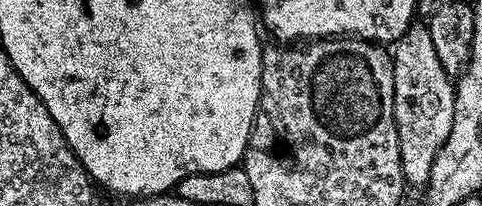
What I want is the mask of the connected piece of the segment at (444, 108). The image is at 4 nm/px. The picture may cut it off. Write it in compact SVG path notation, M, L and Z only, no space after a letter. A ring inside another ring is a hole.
M411 25L403 37L394 43L391 51L392 79L395 85L393 116L399 136L400 165L405 180L410 186L423 187L430 177L431 166L439 149L450 135L451 125L454 123L456 88L452 78L439 63L429 29L417 26Z

